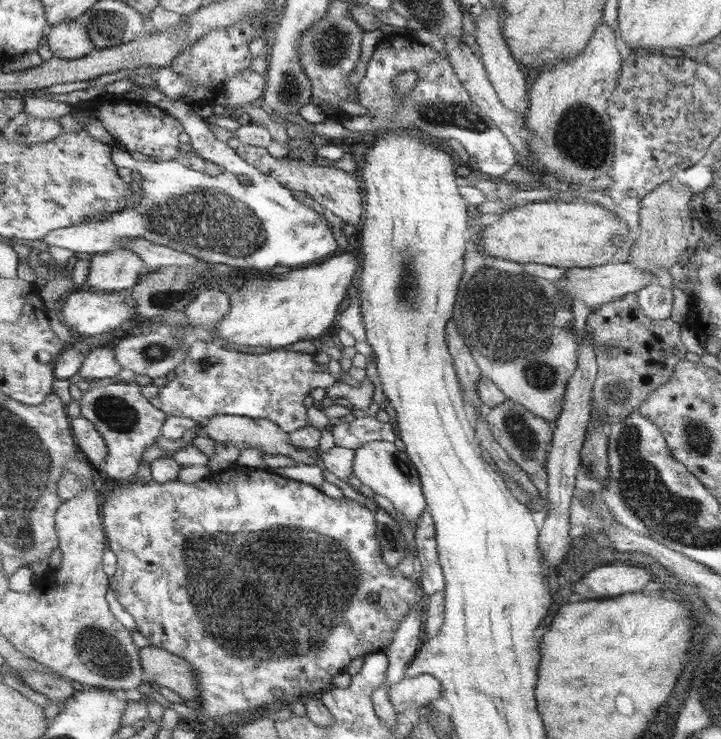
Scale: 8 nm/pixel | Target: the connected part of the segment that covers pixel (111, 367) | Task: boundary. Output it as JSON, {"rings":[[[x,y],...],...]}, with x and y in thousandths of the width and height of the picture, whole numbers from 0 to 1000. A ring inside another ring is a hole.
{"rings":[[[157,464],[129,471],[121,480],[112,501],[111,509],[118,516],[129,517],[139,512],[160,512],[168,506],[171,495],[160,484]]]}

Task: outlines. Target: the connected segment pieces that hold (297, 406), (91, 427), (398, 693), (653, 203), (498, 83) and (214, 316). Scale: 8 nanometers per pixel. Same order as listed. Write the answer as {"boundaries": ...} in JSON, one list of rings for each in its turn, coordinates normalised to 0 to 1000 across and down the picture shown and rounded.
{"boundaries":[[[[270,461],[259,474],[262,483],[243,501],[243,512],[219,528],[212,547],[233,563],[268,566],[282,579],[290,566],[308,560],[368,566],[383,571],[395,585],[429,575],[423,539],[437,525],[459,525],[467,514],[445,501],[437,479],[412,474],[383,472],[350,479],[313,471],[307,464]]],[[[111,562],[98,567],[107,604],[115,618],[129,631],[141,632],[150,620],[148,598],[135,576]]],[[[585,912],[576,917],[559,917],[540,931],[540,946],[551,963],[560,966],[564,959],[580,961],[592,957],[595,950],[614,943],[614,924],[598,912]]],[[[933,240],[928,246],[911,252],[906,260],[900,260],[892,268],[890,286],[888,288],[888,303],[890,309],[885,313],[883,325],[874,336],[872,355],[883,364],[906,367],[906,363],[925,363],[942,356],[950,338],[953,340],[953,319],[957,318],[958,290],[956,290],[956,273],[961,260],[956,253],[942,248],[940,241]]],[[[673,11],[671,19],[673,23],[657,26],[659,54],[667,69],[669,84],[675,92],[678,106],[688,119],[695,138],[698,138],[706,149],[720,152],[720,154],[723,154],[723,165],[728,169],[728,160],[731,160],[731,152],[734,152],[734,124],[736,124],[735,112],[738,106],[735,100],[727,95],[725,89],[716,84],[702,51],[698,49],[695,41],[692,41],[692,16]]],[[[293,391],[273,399],[254,422],[259,424],[262,432],[275,442],[295,444],[315,429],[320,422],[320,415],[319,398],[307,391]]]]}

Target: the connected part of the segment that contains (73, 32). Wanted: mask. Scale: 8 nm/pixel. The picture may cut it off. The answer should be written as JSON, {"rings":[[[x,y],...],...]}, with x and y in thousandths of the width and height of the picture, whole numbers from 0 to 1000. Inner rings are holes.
{"rings":[[[107,28],[74,32],[62,57],[74,77],[96,81],[115,78],[135,66],[122,38]]]}

